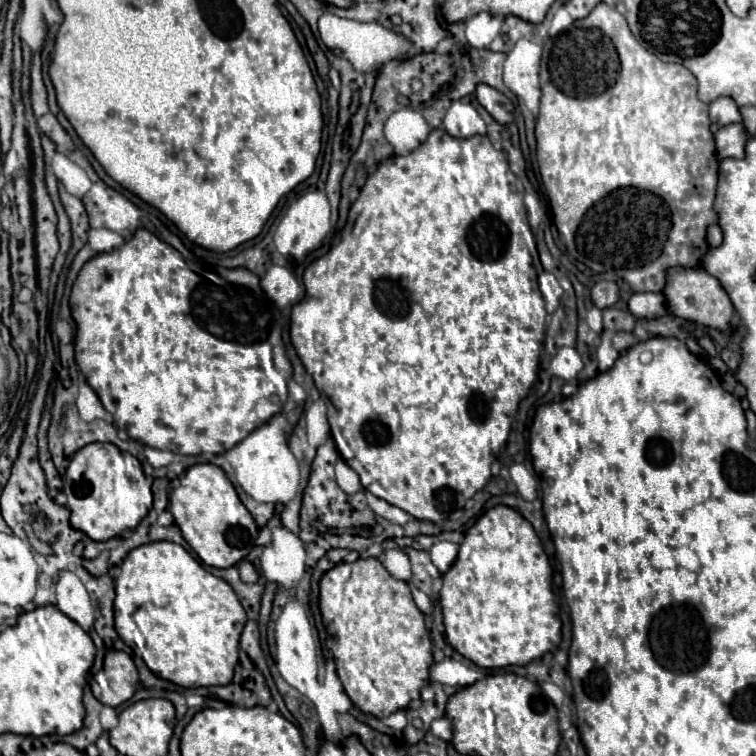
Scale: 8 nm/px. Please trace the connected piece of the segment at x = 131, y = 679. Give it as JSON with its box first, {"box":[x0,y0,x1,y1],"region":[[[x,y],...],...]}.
{"box":[89,651,138,707],"region":[[[108,651],[103,668],[89,682],[93,695],[108,707],[126,703],[138,687],[138,671],[132,656]]]}

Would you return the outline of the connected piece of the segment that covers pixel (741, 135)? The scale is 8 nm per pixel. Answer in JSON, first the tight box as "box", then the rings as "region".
{"box":[716,123,752,159],"region":[[[732,123],[726,127],[720,127],[716,133],[716,153],[720,159],[734,157],[744,159],[746,157],[746,143],[752,135],[746,131],[744,123]]]}

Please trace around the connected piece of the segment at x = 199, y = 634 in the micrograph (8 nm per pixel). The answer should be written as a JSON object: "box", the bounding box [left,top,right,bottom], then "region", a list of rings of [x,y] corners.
{"box":[114,541,246,687],"region":[[[154,541],[132,549],[122,561],[120,577],[116,579],[114,621],[118,637],[158,677],[180,687],[210,687],[228,685],[232,679],[234,665],[238,663],[240,633],[246,623],[246,613],[234,589],[224,579],[208,573],[182,545],[172,541]]]}

